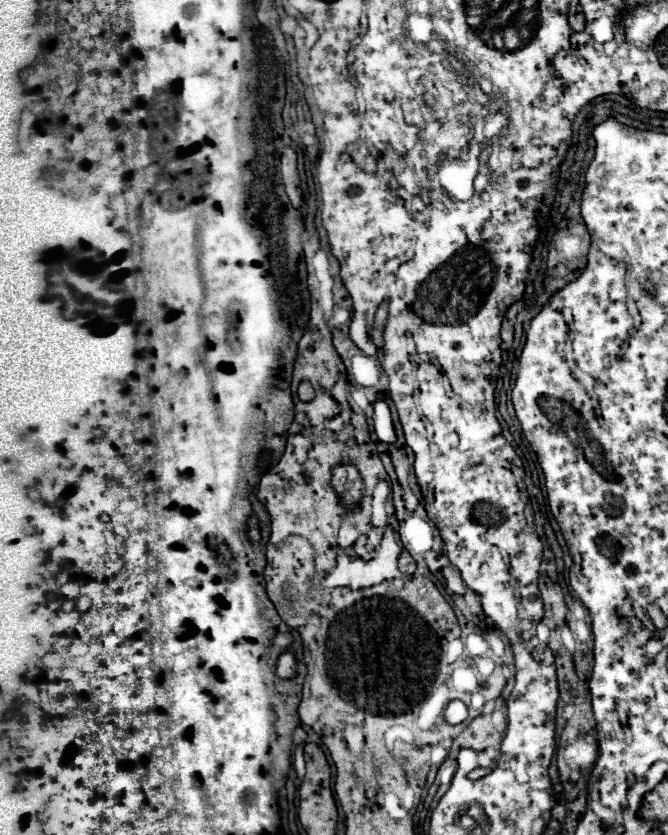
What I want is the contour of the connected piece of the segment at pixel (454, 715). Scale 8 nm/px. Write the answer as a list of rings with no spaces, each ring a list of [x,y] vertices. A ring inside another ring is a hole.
[[[453,700],[449,702],[449,706],[445,708],[445,720],[449,724],[461,724],[467,720],[467,706],[461,700]]]

